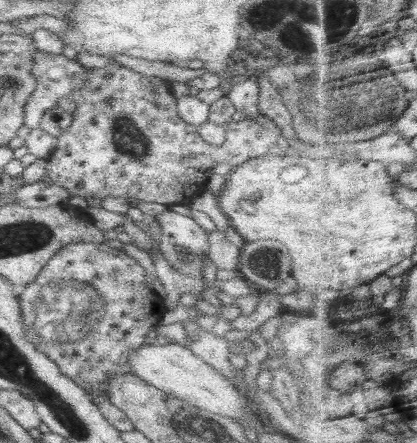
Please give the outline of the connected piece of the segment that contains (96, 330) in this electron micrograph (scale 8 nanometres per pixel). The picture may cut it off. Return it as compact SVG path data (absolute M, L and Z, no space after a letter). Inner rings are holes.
M85 242L66 245L44 265L34 282L16 293L26 325L26 339L90 397L106 391L114 374L130 372L130 351L140 349L147 333L169 318L165 300L150 290L146 282L148 272L144 267L117 244L111 244L110 251L106 245L106 251L99 250L99 246Z

